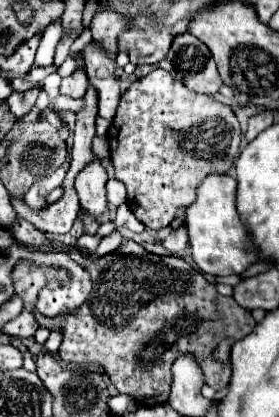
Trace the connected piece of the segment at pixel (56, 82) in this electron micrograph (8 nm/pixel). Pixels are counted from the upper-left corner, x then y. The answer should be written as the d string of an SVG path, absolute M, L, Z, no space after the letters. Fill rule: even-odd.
M53 72L49 74L43 81L43 89L47 92L48 97L49 97L49 108L52 110L54 113L56 111L53 108L53 101L56 97L59 96L59 87L60 83L62 81L62 77L57 72Z

